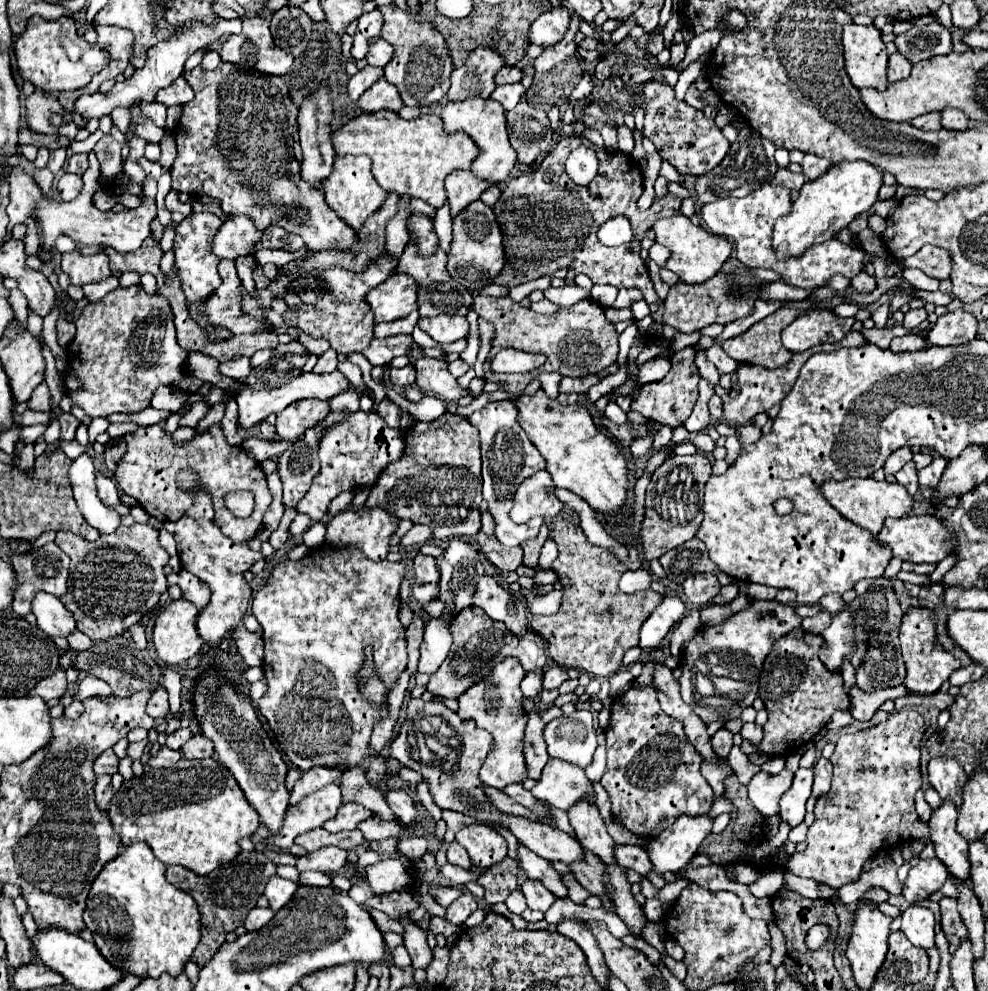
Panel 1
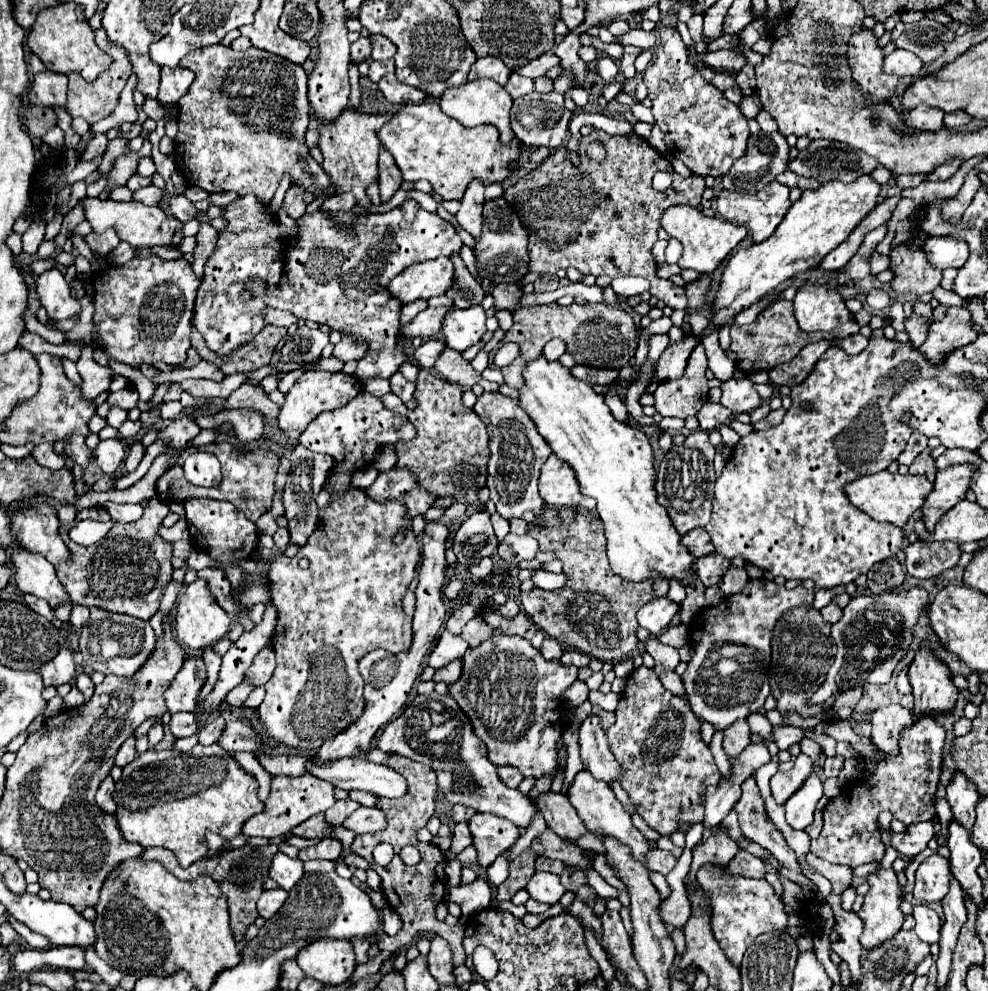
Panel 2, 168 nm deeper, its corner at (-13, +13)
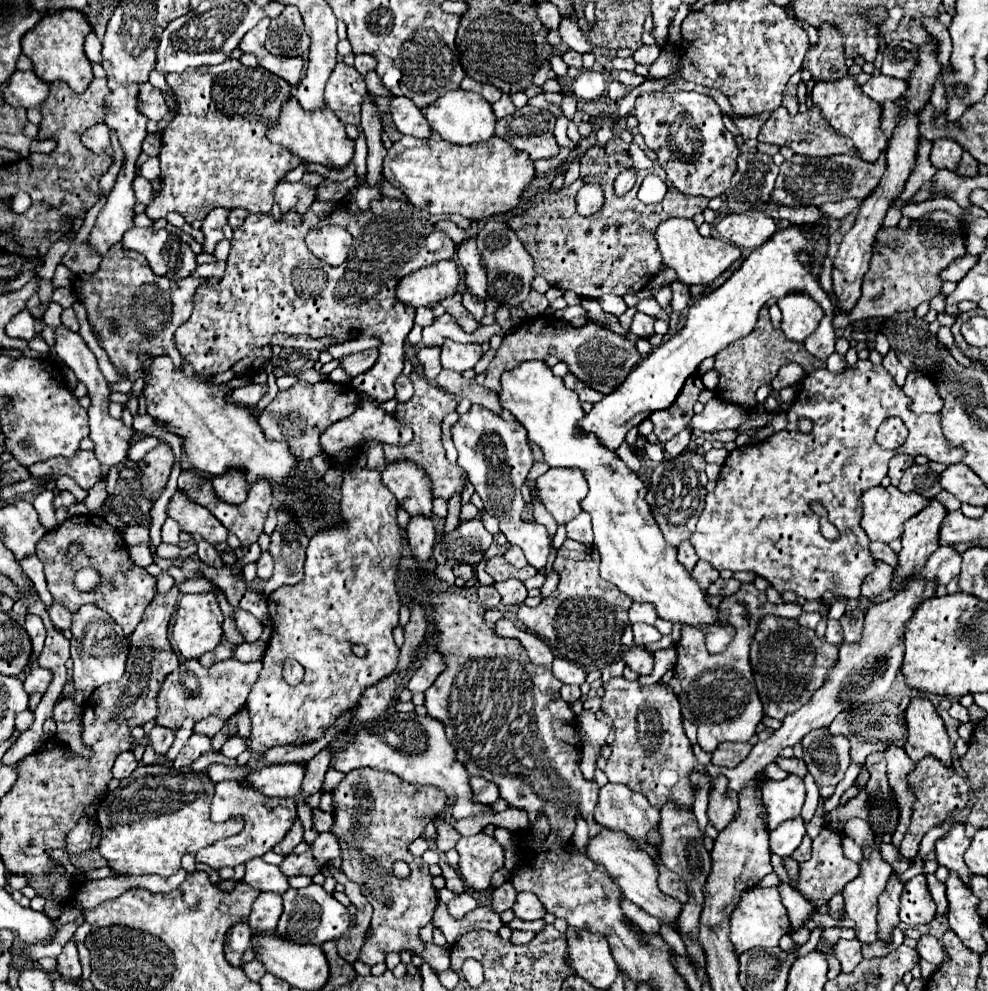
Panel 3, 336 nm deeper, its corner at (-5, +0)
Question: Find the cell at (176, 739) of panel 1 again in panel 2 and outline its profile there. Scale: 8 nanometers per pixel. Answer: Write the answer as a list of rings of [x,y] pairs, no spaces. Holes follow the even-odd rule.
[[[176,713],[170,719],[170,731],[174,737],[190,737],[198,733],[198,723],[194,719],[194,713]]]

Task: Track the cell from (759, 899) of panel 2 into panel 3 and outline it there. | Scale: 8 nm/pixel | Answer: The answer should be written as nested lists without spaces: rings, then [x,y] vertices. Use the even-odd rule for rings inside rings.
[[[754,888],[754,890],[746,892],[742,896],[740,904],[736,906],[736,910],[732,912],[730,926],[732,926],[730,940],[736,944],[738,954],[742,954],[750,948],[756,948],[756,946],[760,946],[760,948],[778,946],[778,940],[790,928],[786,908],[782,906],[782,900],[780,900],[780,892],[776,888]]]

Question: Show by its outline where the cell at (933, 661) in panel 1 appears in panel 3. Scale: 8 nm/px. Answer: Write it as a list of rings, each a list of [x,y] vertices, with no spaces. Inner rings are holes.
[[[912,698],[908,710],[908,742],[904,750],[908,752],[908,758],[916,764],[924,756],[936,756],[942,764],[952,766],[950,756],[950,742],[944,728],[942,718],[936,714],[936,708],[926,698]]]

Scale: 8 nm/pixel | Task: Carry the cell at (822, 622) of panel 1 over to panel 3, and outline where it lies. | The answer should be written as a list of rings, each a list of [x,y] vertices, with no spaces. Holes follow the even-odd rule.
[[[828,620],[828,628],[826,628],[826,642],[834,644],[834,646],[840,646],[842,640],[844,640],[844,632],[842,632],[842,626],[838,620]]]

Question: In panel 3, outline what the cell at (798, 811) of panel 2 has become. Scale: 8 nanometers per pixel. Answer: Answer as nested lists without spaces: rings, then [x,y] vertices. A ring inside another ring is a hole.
[[[802,818],[788,820],[770,832],[770,848],[774,854],[782,858],[790,856],[800,846],[804,834],[806,834],[806,828],[804,828]]]

